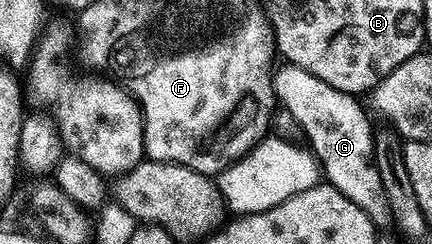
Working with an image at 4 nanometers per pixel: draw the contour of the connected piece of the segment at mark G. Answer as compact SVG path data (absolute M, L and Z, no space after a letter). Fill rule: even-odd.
M284 65L281 71L279 68L275 72L274 90L282 107L296 118L297 125L308 137L307 146L316 156L323 178L350 197L350 201L362 208L373 223L389 222L388 198L384 196L378 169L372 161L374 126L368 120L361 100L334 89L334 85L326 85L326 81L314 77L314 73L306 73L306 69L291 65Z

